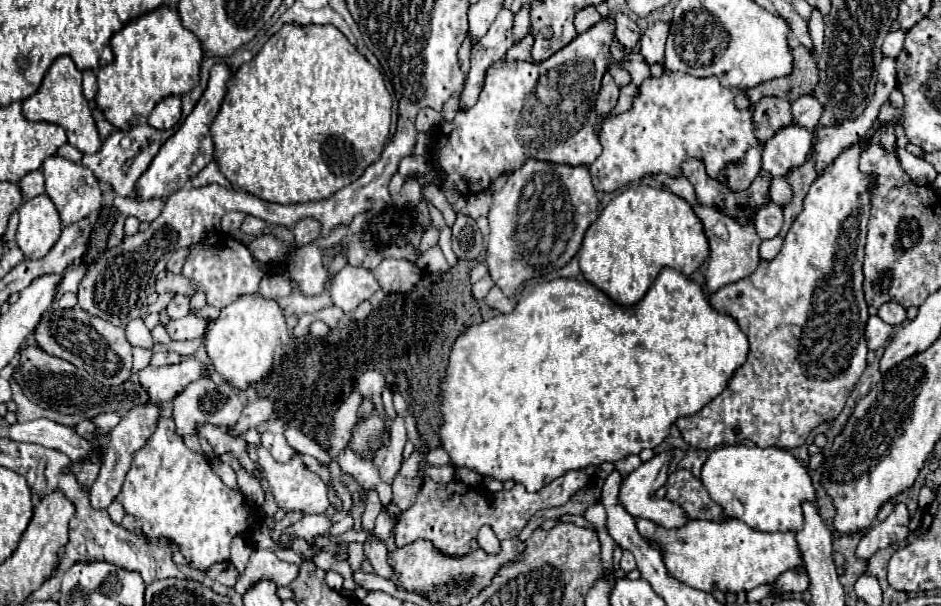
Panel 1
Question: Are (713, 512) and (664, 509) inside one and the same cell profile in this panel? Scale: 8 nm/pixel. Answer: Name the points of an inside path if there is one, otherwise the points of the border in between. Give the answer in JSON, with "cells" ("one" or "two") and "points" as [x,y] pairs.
{"cells":"two","points":[[666,498],[670,500],[670,502],[679,504],[682,507],[682,510],[684,510],[684,512],[686,513],[688,519]]}

